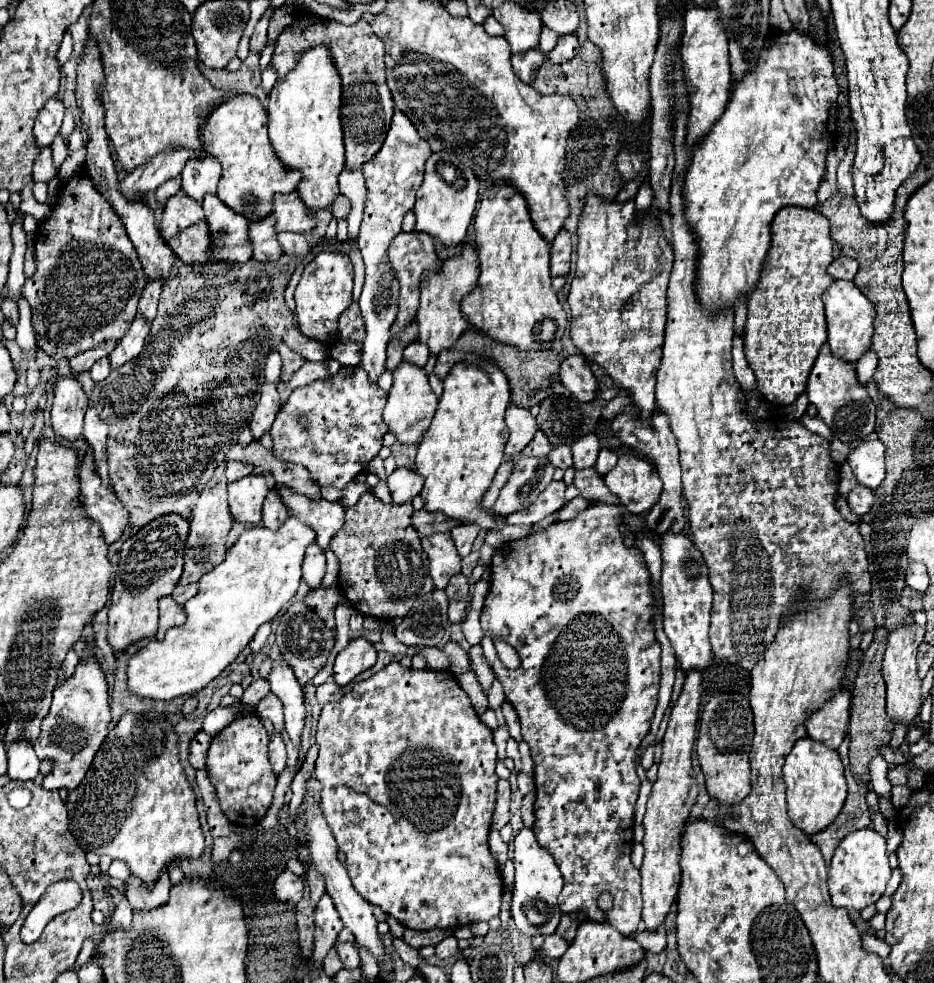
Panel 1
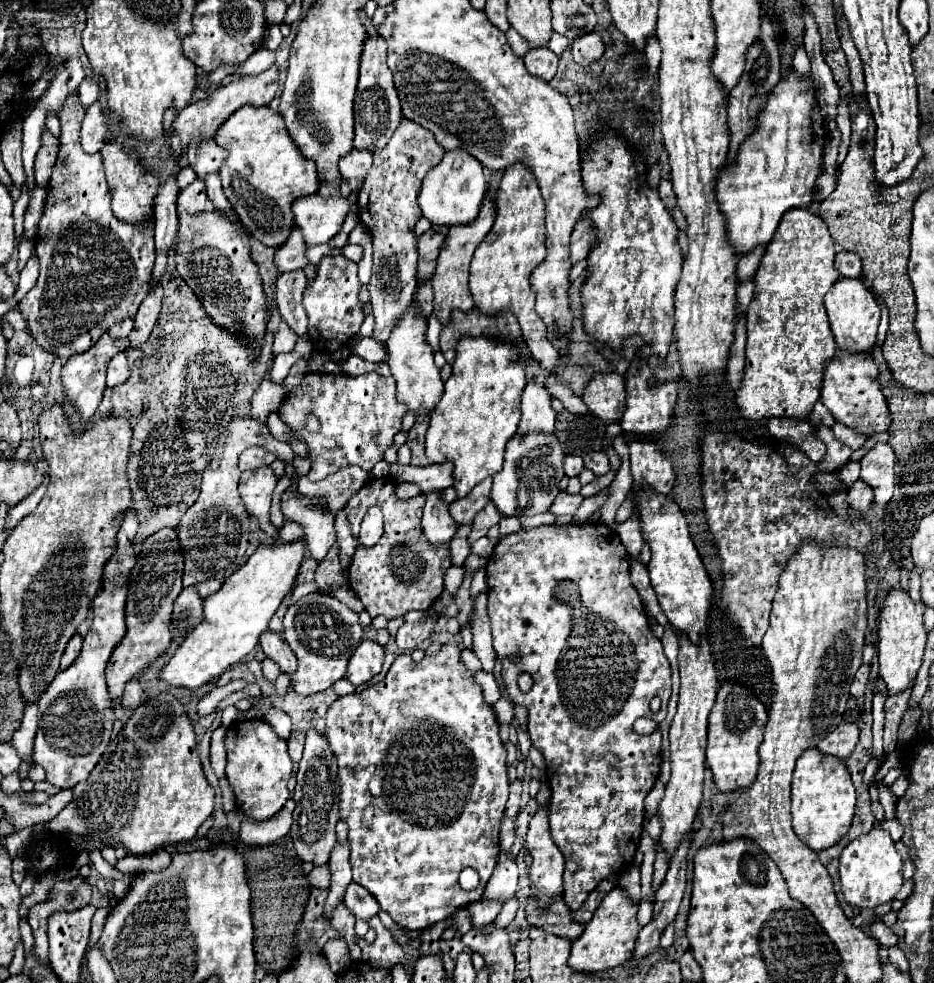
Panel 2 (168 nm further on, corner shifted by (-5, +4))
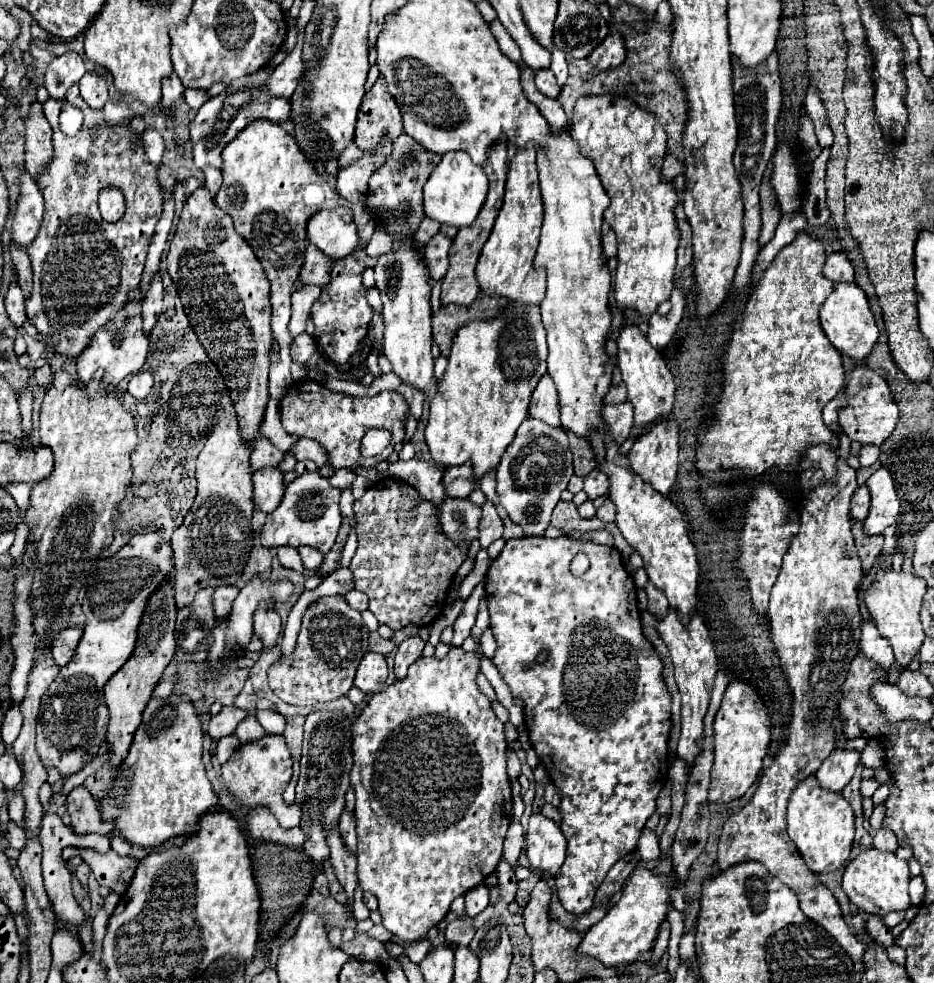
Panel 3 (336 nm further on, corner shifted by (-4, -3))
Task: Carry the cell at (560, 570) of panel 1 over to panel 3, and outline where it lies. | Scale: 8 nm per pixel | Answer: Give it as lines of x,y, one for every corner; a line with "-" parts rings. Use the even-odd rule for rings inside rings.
560,535
556,539
548,537
522,537
522,539
508,539
502,553
492,561
488,573
486,573
486,599
488,599
488,609
490,609
490,629
496,637
498,649
492,659
492,663
498,667
504,683
510,687
512,697
518,697
524,701
524,723
530,735
530,743
534,751
538,753
540,763
546,767
552,783
558,787
562,793
560,799
560,817
562,817
562,833
568,839
568,849
566,849
566,861
556,875
556,891
560,897
560,903
564,903
564,909
574,915
582,915
592,907
592,899
596,889
600,887
602,879
610,871
610,867
632,853
638,845
638,837
642,833
642,827
646,819
656,811
656,797
666,783
666,769
668,769
668,735
670,735
670,693
666,689
664,677
662,677
662,659
656,653
656,649
650,645
650,641
642,635
642,625
640,625
640,611
638,611
638,601
636,601
636,587
632,577
628,575
620,551
616,547
600,545
594,541
576,541
568,535
-
576,553
588,555
592,561
590,569
574,577
570,573
570,563
-
546,651
548,659
544,663
538,663
538,655

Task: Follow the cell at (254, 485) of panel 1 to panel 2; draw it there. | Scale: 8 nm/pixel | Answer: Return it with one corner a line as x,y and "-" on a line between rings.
271,466
245,470
239,482
239,492
241,492
247,512
255,516
261,524
261,530
273,538
277,536
277,530
269,520
269,506
271,506
271,496
273,496
275,486
277,486
277,476
271,470

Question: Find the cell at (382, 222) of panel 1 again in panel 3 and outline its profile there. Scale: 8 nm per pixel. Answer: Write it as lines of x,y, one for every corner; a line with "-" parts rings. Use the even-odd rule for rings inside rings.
402,133
398,139
394,139
392,155
388,157
388,161
380,169
376,169
376,173
372,173
372,177
370,177
370,189
368,189
368,197
366,197
368,211
378,219
382,217
382,211
392,211
396,215
396,219
392,221
392,231
396,231
400,221
404,221
404,227
410,233
416,233
418,225
424,219
422,187
438,163
440,163
440,155
428,153
428,149
424,149
422,145
416,145
416,141
412,141
412,137
-
400,157
406,157
404,167
400,167
400,163
398,163
-
404,211
408,211
408,213
402,215

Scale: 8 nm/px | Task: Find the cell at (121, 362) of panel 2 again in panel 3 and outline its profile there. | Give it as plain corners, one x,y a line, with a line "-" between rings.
140,371
140,373
136,373
136,375
132,375
132,379
128,381
128,393
132,395
132,397
136,397
136,399
144,399
148,393
150,393
150,389
152,389
152,375
148,373
148,371

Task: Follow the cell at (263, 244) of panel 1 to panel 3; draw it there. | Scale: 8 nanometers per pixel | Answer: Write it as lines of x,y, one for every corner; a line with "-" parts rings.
312,243
306,245
306,253
304,253
304,265
300,269
300,279
298,285
326,285
330,281
330,273
328,273
328,263
330,259
320,253

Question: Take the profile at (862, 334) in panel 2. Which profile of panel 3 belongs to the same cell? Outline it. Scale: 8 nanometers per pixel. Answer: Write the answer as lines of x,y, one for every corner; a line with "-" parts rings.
838,283
830,297
824,301
820,309
820,323
830,339
830,343
842,353
852,357
854,361
862,361
872,351
876,339
878,339
878,327
874,321
874,315
868,305
866,293
856,283

